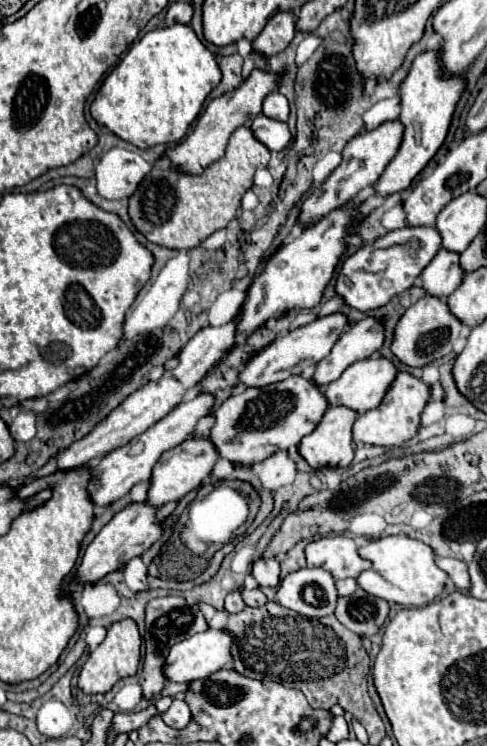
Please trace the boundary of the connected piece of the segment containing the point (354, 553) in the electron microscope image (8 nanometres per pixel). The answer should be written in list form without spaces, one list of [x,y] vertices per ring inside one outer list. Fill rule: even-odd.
[[[328,536],[310,542],[306,546],[306,562],[308,568],[328,570],[336,580],[348,576],[356,578],[372,566],[368,560],[360,558],[358,546],[346,536]]]

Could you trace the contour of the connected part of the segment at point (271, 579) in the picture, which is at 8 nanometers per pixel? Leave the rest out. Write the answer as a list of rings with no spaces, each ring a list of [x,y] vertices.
[[[256,560],[252,564],[252,576],[258,580],[260,586],[278,586],[280,584],[280,564],[278,560]]]

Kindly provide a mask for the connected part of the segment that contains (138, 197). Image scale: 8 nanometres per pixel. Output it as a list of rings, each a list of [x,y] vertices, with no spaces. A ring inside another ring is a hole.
[[[240,126],[230,136],[226,154],[198,176],[180,172],[174,166],[154,166],[130,196],[128,210],[132,222],[150,242],[158,242],[166,248],[190,250],[236,218],[244,192],[252,188],[254,172],[266,166],[268,160],[270,150],[248,126]]]

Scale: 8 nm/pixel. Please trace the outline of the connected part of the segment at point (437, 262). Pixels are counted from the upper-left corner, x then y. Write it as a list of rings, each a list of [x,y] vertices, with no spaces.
[[[438,250],[432,262],[420,274],[420,286],[428,296],[448,298],[462,282],[460,274],[460,256],[448,254],[448,250]]]

